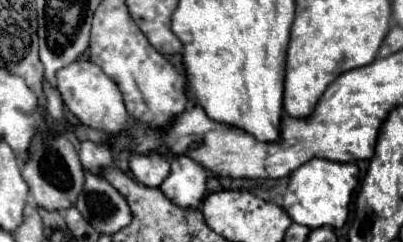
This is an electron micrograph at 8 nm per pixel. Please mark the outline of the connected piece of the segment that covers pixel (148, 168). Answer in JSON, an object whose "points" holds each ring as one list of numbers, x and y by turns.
{"points":[[131,152,129,154,129,168,135,174,137,182,155,188,169,174,169,160,165,154,159,154,159,152,149,152,149,154]]}

